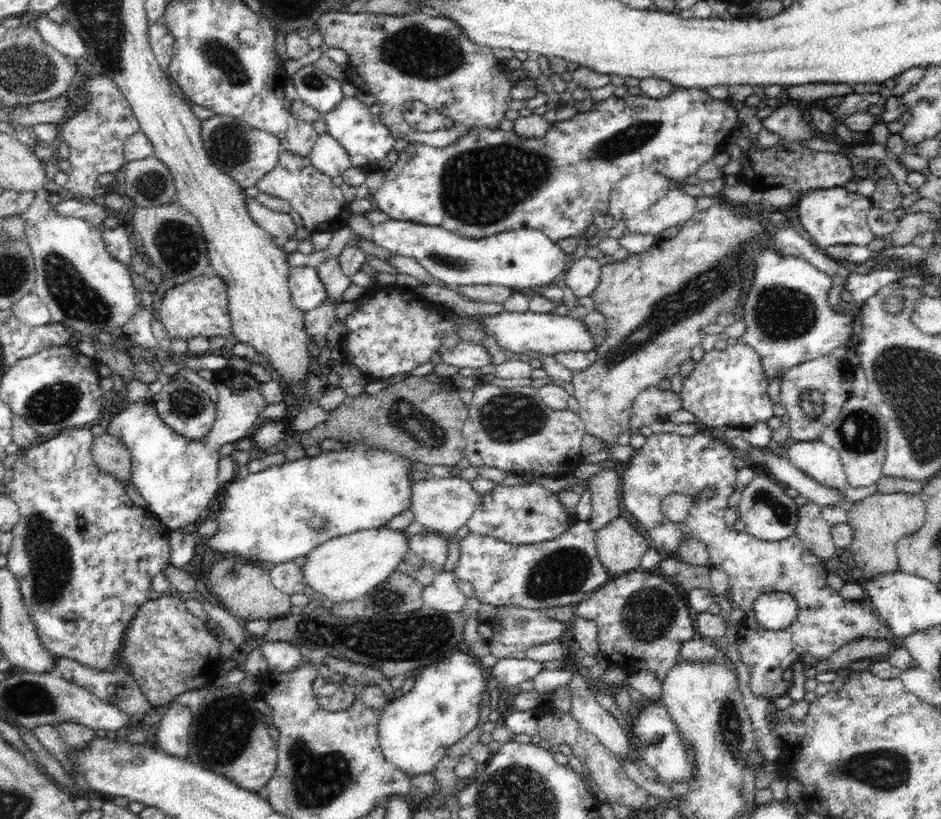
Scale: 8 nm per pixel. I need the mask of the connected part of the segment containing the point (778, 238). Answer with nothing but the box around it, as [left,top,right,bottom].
[773,220,851,312]

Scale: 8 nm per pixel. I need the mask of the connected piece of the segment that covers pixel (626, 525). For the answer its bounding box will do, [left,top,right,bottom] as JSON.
[595,518,652,576]

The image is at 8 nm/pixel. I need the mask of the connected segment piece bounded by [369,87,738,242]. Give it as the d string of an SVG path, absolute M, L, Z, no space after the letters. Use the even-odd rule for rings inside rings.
M675 87L674 91L670 92L666 98L650 98L649 96L640 95L630 95L624 97L617 97L615 95L608 97L606 100L594 102L591 109L585 112L579 112L569 120L564 121L556 121L550 125L550 128L546 131L546 134L542 138L526 138L524 136L520 136L516 134L513 130L504 131L502 129L490 129L484 127L474 127L471 128L470 131L466 131L464 135L459 136L458 142L452 144L445 148L432 148L430 146L426 146L424 144L416 144L410 143L402 152L399 153L398 160L395 164L392 165L387 171L384 171L384 178L381 187L373 194L369 195L369 197L374 202L374 207L379 209L384 214L388 215L388 218L392 220L401 220L404 222L409 223L416 223L416 224L425 224L428 226L437 226L440 228L448 229L450 232L456 233L458 236L468 237L468 238L480 238L480 236L492 236L492 234L496 234L500 232L500 230L506 230L506 228L527 228L532 230L541 230L550 240L558 242L558 240L562 240L562 238L570 238L570 236L574 237L583 237L586 232L586 229L590 224L592 224L592 218L596 216L596 214L608 214L608 202L610 202L610 194L612 194L612 188L614 188L614 184L618 184L620 180L622 180L622 176L628 176L628 174L632 174L632 172L640 172L640 170L651 170L652 172L661 172L668 180L672 182L672 186L683 186L685 184L686 178L688 176L692 176L692 174L696 174L698 172L698 168L702 166L702 164L706 164L708 160L712 159L714 155L717 153L721 153L724 151L726 142L726 138L731 135L732 127L735 125L737 121L738 111L734 109L734 107L730 106L730 99L728 100L720 100L720 99L713 99L708 95L704 88L679 88Z

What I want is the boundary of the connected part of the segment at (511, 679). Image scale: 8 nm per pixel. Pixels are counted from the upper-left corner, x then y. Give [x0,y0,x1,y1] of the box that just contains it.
[490,658,542,686]

